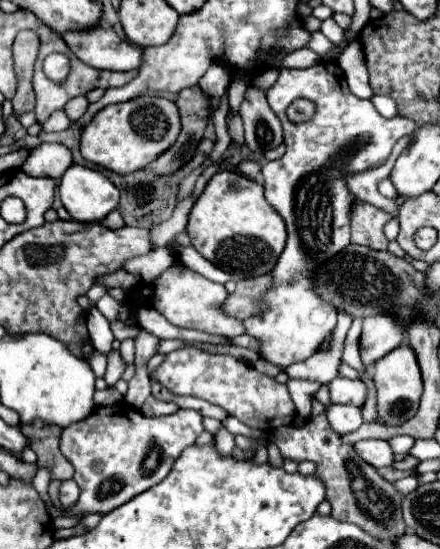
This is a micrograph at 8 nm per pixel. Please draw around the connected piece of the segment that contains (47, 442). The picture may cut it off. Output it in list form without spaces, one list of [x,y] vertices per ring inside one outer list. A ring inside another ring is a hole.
[[[35,420],[33,424],[19,424],[21,431],[29,440],[29,447],[34,450],[39,460],[39,466],[49,466],[51,478],[57,480],[69,480],[73,476],[73,466],[65,456],[59,452],[59,436],[63,428],[43,424],[41,420]]]

